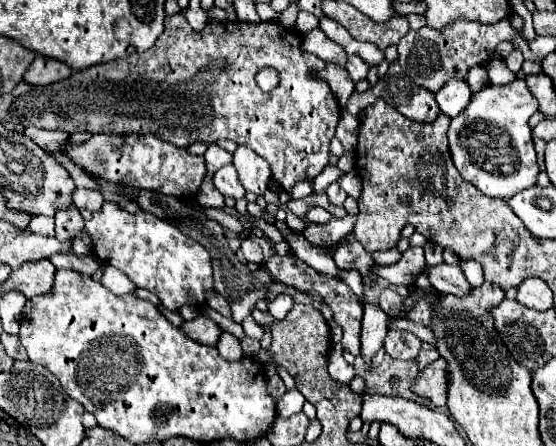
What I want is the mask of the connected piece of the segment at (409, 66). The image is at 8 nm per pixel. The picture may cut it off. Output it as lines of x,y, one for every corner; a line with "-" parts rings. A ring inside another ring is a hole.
510,18
504,22
484,26
480,22
452,22
444,26
444,32
434,30
430,26
424,26
420,30
410,30
398,44
398,64
404,66
404,72
416,82
418,86
436,92
448,78
460,78
464,80
468,70
476,64
484,64
494,54
494,48
502,40
510,40
512,36
518,36
518,30
512,30

